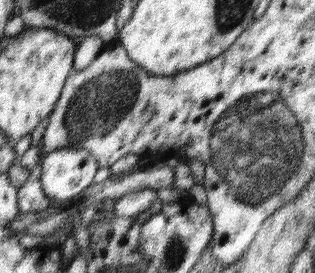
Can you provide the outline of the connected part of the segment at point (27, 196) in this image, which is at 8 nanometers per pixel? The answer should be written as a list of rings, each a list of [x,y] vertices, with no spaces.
[[[37,165],[30,171],[27,182],[17,189],[17,205],[20,213],[43,211],[55,204],[42,190],[41,172],[41,166]]]

